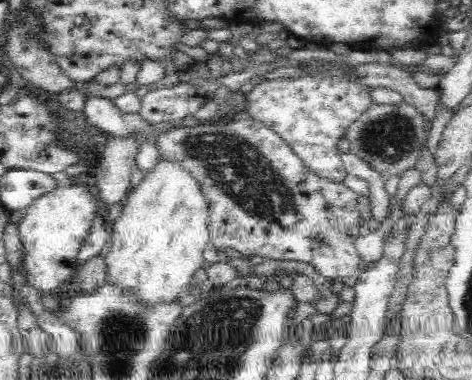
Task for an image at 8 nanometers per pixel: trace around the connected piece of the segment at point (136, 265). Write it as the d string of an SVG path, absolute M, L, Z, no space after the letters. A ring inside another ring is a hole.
M158 154L156 164L144 172L138 186L129 190L122 202L124 208L110 226L111 248L105 257L107 281L115 286L126 286L135 293L137 302L154 306L156 302L173 302L186 293L192 274L202 267L202 253L210 247L209 213L207 200L189 170L177 160L169 160Z

